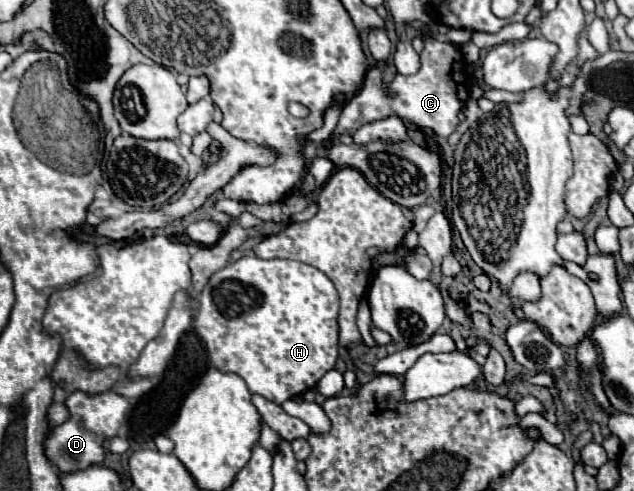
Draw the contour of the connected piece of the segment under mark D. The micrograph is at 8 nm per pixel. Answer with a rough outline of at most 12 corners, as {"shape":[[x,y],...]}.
{"shape":[[112,391],[70,393],[72,417],[46,437],[62,471],[104,459],[128,401]]}

